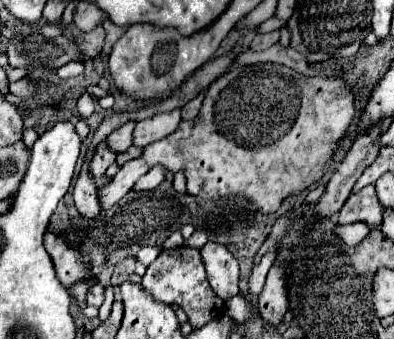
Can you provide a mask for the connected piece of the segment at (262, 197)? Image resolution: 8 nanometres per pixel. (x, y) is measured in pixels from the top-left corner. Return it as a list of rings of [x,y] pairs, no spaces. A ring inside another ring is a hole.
[[[266,63],[250,65],[238,71],[228,71],[218,77],[206,91],[202,109],[196,119],[182,121],[174,133],[154,141],[142,149],[142,155],[130,159],[120,167],[114,179],[100,191],[100,203],[104,209],[112,207],[120,197],[124,197],[132,185],[148,173],[154,165],[164,165],[168,171],[186,171],[188,193],[196,197],[230,197],[242,195],[254,203],[264,213],[274,213],[280,201],[294,191],[310,187],[316,179],[324,175],[324,167],[334,153],[334,143],[344,137],[350,121],[354,117],[354,95],[342,79],[330,77],[304,77],[294,69],[284,65]]]

